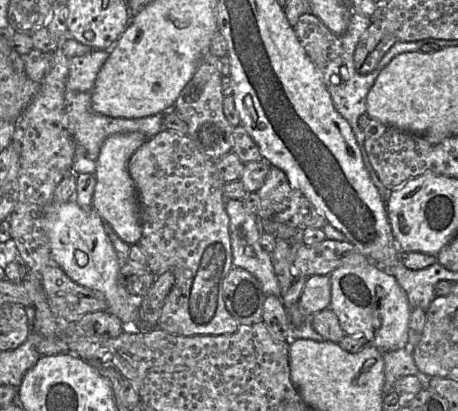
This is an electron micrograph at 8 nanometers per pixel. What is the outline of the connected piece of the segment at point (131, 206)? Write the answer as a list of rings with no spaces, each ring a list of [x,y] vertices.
[[[140,132],[120,133],[109,136],[101,146],[94,173],[96,185],[92,207],[118,238],[129,246],[139,243],[142,228],[137,189],[128,173],[127,165],[132,155],[147,140],[148,138]]]

